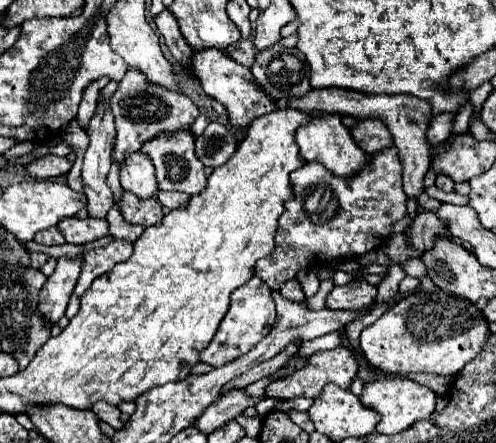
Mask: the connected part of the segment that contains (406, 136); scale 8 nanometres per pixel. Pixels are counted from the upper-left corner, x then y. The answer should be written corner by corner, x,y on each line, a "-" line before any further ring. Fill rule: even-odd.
328,87
328,89
314,89
310,95
304,95
304,99
290,99
288,107
308,111
308,113
340,113
350,115
356,119
382,119
390,133
394,135
394,145
398,147
398,157
402,163
402,177
408,197
418,197
424,191
424,175
430,169
430,153
432,145
426,139
426,131
432,121
432,105
426,99
410,97
410,95
370,95
362,91
350,91
340,87
-
408,101
414,105
414,111
406,113
402,103

